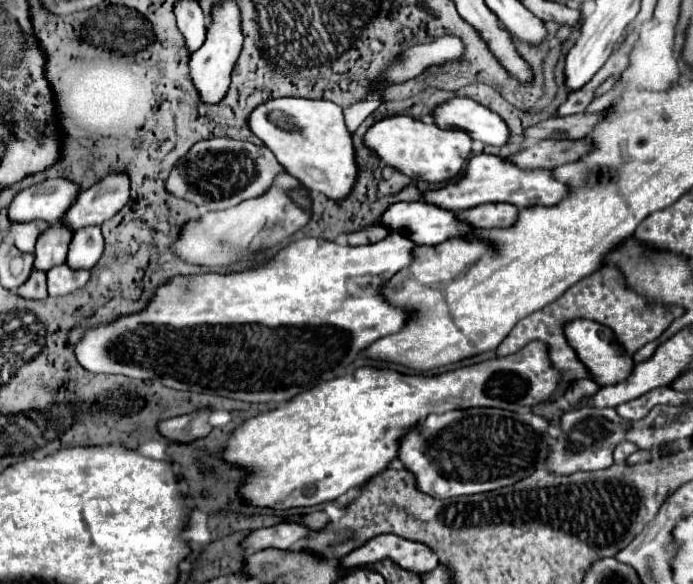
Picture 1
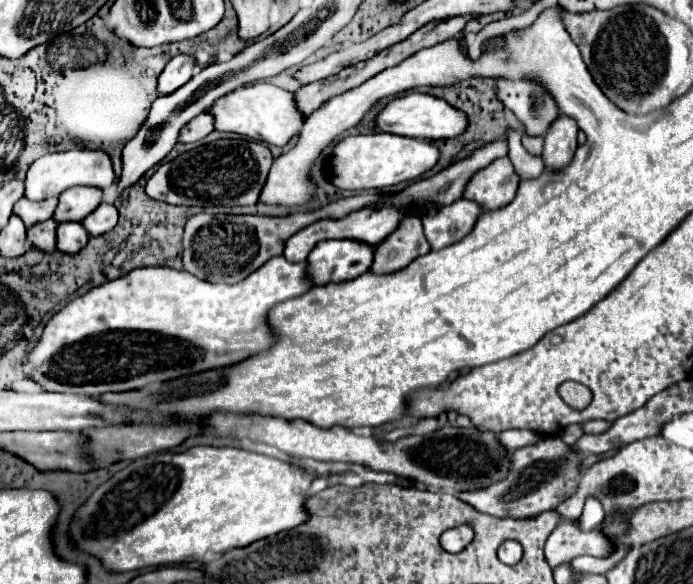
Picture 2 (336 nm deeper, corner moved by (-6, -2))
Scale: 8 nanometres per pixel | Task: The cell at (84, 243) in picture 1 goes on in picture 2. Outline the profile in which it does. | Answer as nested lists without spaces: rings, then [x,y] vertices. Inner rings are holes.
[[[99,204],[93,214],[89,214],[85,220],[81,220],[89,236],[101,236],[117,224],[117,208],[113,204]]]

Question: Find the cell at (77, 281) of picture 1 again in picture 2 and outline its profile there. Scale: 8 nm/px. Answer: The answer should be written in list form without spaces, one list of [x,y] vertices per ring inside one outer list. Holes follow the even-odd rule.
[[[65,222],[57,226],[57,250],[65,254],[77,254],[85,248],[89,234],[79,222]]]

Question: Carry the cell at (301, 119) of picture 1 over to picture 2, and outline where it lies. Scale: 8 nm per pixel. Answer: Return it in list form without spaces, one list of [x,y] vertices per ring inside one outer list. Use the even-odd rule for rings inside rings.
[[[267,82],[237,88],[235,92],[219,98],[209,112],[215,116],[215,130],[243,134],[255,142],[265,142],[273,146],[285,146],[293,138],[293,134],[301,132],[305,124],[305,114],[297,108],[295,96]]]

